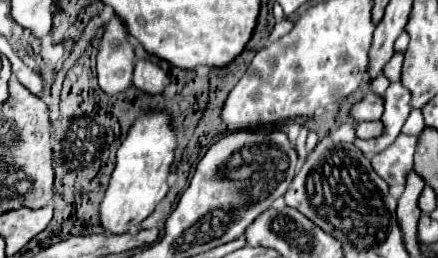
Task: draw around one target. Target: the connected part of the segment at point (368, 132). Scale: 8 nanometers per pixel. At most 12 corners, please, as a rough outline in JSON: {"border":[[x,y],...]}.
{"border":[[359,122],[359,138],[377,138],[383,134],[383,122]]}

